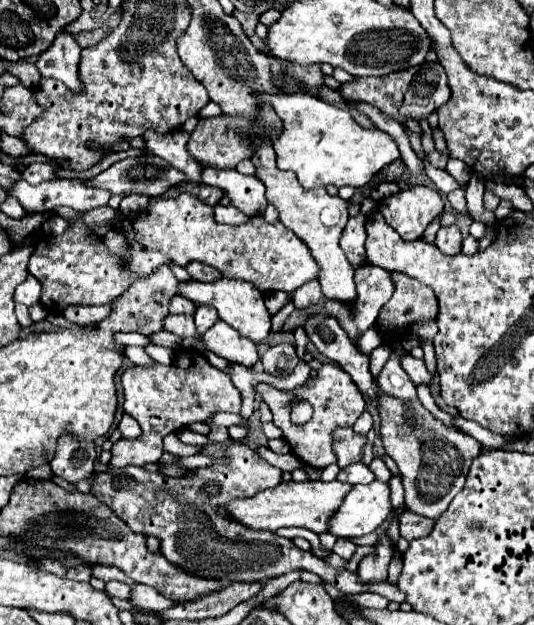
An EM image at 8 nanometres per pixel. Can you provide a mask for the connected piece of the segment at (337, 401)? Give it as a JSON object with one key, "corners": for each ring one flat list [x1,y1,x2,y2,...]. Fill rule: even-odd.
{"corners":[[334,361,322,363,318,369,318,377,314,381,308,381,304,387,296,387,294,391,286,393,286,391,280,391,268,383,254,385,254,391,260,393,260,397,272,409,274,425,282,429,284,439,292,447,292,453,296,455,296,451,298,451,298,459,304,461,306,465,316,467,316,469,324,469,330,463,336,463,336,455,332,451,332,439,330,439,332,429,338,425,354,425,356,419,366,409,366,401,364,401,362,393,356,389,354,381,350,381,350,375,346,375,346,371,342,367,338,367],[294,399,308,401,314,407,314,415,306,425,292,425,290,423,290,403]]}

